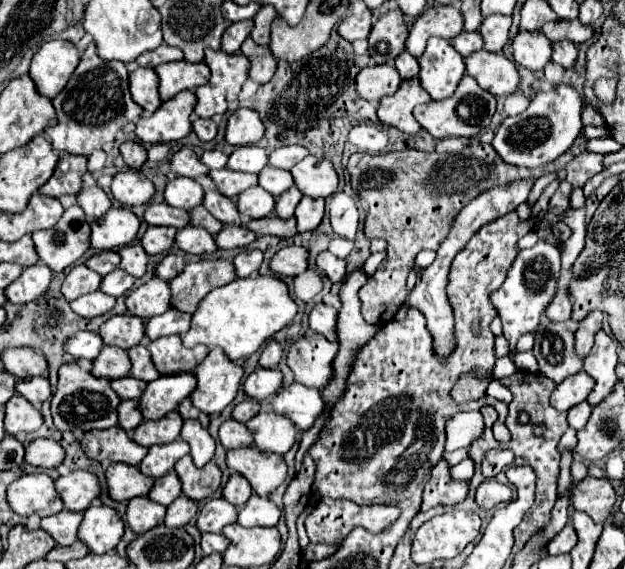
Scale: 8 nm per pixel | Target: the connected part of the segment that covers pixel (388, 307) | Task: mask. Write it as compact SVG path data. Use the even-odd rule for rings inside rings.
M578 137L574 147L566 151L566 155L558 157L554 163L542 165L538 169L514 167L504 163L492 145L472 145L466 147L458 155L450 153L426 153L416 149L390 151L382 155L370 153L354 153L348 161L348 173L352 177L352 189L356 189L358 197L366 199L370 205L366 217L364 235L369 239L386 239L386 259L380 263L372 279L362 287L362 317L366 323L384 325L394 319L398 309L406 301L406 277L413 268L414 259L422 249L437 251L440 243L450 231L452 217L464 207L470 199L492 187L504 187L514 181L538 179L548 173L564 171L566 163L580 155L586 149L586 137ZM448 181L448 193L446 193Z

